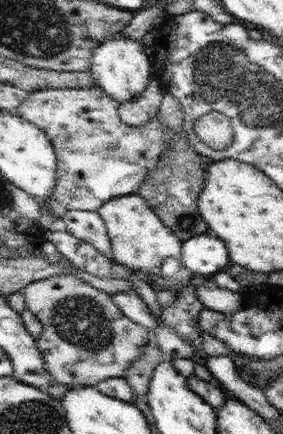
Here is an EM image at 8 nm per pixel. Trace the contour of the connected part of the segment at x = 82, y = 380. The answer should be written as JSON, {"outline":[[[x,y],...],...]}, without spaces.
{"outline":[[[68,273],[60,276],[52,276],[46,279],[30,283],[22,290],[26,298],[26,308],[30,310],[43,325],[42,333],[36,339],[40,355],[44,357],[44,369],[53,377],[53,383],[62,383],[68,386],[95,386],[99,381],[110,377],[124,377],[124,373],[130,369],[147,346],[147,329],[132,321],[122,313],[113,299],[104,293],[85,283],[75,274]]]}

